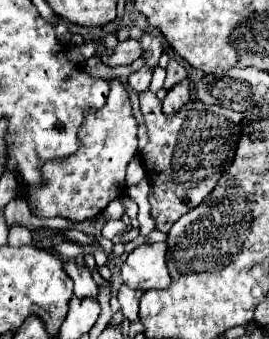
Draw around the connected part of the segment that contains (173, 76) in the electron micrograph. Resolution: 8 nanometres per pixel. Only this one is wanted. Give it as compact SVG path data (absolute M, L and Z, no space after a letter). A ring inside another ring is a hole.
M171 59L167 65L167 79L165 79L165 89L171 89L175 83L179 83L187 75L187 69L179 65L177 59Z

